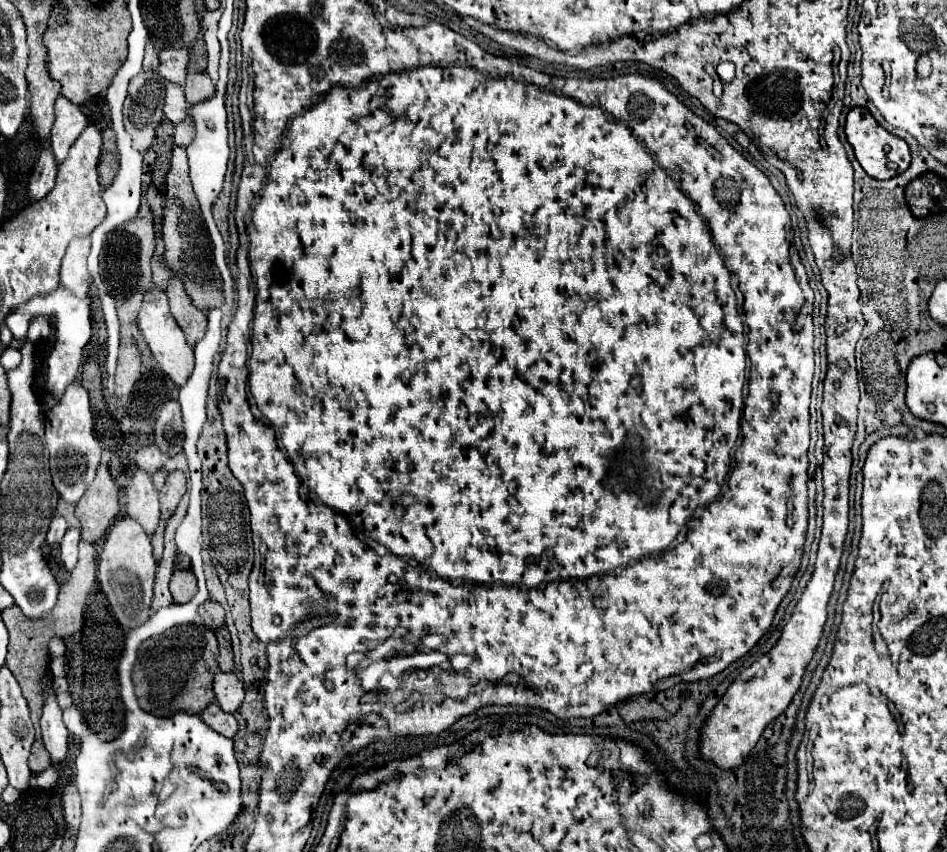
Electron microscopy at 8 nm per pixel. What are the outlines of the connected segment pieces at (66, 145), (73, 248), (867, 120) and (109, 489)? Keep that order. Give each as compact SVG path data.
M68 98L56 100L56 122L52 126L52 152L56 156L56 162L62 162L72 146L72 142L82 134L82 130L88 126L86 116L82 114L80 106L72 104Z
M88 236L74 238L66 250L60 268L60 284L66 286L78 298L88 296L88 278L90 278L86 268L88 254L90 254L90 238Z
M852 108L848 112L848 118L846 118L846 136L848 136L848 142L850 146L854 148L854 154L860 162L860 166L876 180L888 180L888 178L894 178L898 176L900 172L904 172L908 166L910 166L910 148L908 144L886 132L874 118L872 114L866 110L866 108Z
M100 464L94 482L76 504L76 516L82 524L82 540L98 542L116 522L120 512L118 486L114 484L108 466Z

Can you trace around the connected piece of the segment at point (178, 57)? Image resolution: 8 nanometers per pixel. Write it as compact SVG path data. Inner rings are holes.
M168 48L168 50L160 52L160 74L168 82L184 86L186 66L188 66L188 50L186 48Z

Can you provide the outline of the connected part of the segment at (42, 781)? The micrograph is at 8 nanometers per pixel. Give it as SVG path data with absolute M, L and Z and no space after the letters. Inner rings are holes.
M50 766L50 768L42 770L40 774L32 774L28 786L30 788L44 788L44 790L48 790L48 788L54 788L56 782L58 782L58 772Z

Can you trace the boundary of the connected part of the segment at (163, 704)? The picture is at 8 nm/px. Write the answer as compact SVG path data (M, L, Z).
M182 624L182 626L166 630L166 634L146 640L138 650L138 660L132 672L132 680L136 686L136 696L140 700L140 706L154 716L172 716L174 712L180 712L180 710L188 714L200 714L208 704L214 702L212 678L218 672L216 658L218 658L216 636L210 628L202 624Z

